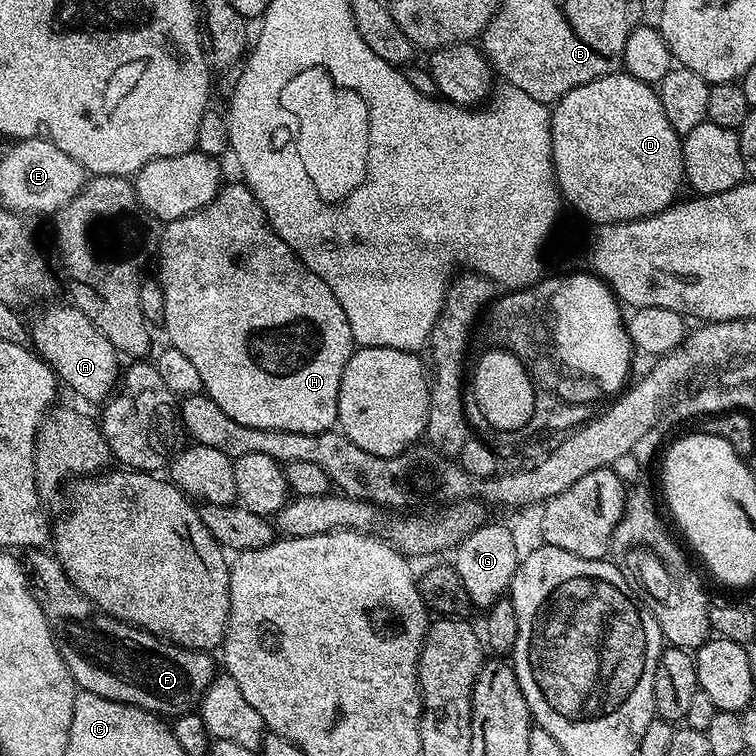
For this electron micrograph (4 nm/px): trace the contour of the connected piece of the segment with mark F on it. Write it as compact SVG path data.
M36 550L29 556L32 557L26 560L26 568L30 573L30 587L36 593L36 601L42 606L42 614L50 626L52 636L77 689L98 694L107 700L117 700L123 704L132 704L136 708L145 708L147 712L154 712L160 718L184 716L199 705L204 691L218 675L217 661L215 664L209 653L198 652L194 648L179 648L177 644L169 644L168 641L142 628L136 628L133 624L115 620L107 612L101 612L72 585L51 551Z

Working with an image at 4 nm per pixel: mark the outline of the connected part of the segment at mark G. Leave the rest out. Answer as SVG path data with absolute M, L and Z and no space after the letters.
M486 522L478 530L474 530L462 543L454 549L454 567L458 578L462 578L462 586L466 586L466 594L478 609L487 610L494 602L505 599L512 587L512 579L516 573L518 555L516 556L516 536L504 524Z

